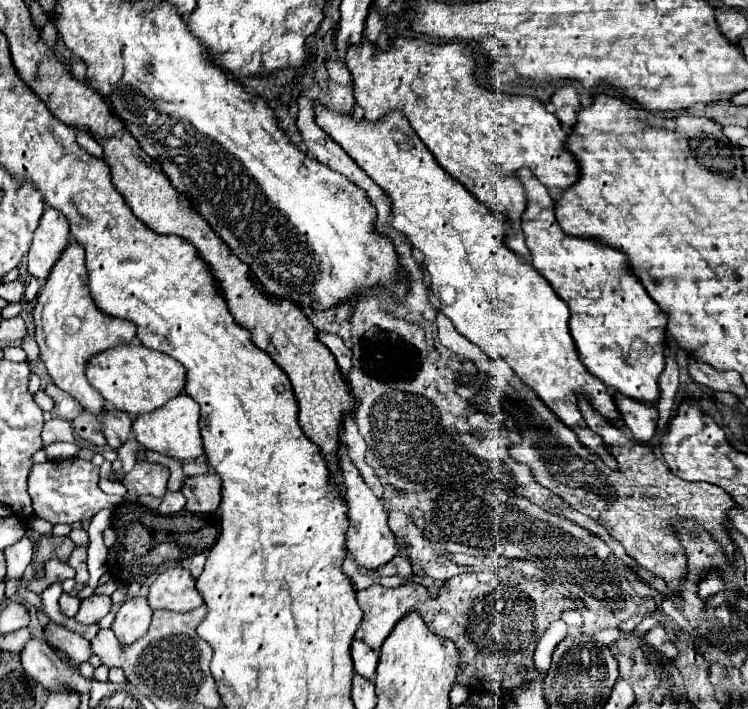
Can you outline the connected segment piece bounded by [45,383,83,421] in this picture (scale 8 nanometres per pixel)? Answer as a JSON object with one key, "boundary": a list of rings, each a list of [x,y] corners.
{"boundary":[[[49,383],[45,391],[47,391],[47,395],[55,401],[53,417],[61,417],[61,419],[73,421],[73,419],[83,411],[83,407],[79,405],[79,401],[75,401],[67,391],[61,391],[61,389],[55,387],[53,383]]]}

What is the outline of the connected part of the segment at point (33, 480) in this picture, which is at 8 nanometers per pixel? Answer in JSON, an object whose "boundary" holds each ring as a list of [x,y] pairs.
{"boundary":[[[79,457],[33,465],[33,471],[29,473],[29,495],[33,499],[35,515],[53,525],[83,523],[83,521],[89,521],[97,511],[105,507],[113,509],[121,503],[121,497],[107,495],[99,489],[99,467]]]}

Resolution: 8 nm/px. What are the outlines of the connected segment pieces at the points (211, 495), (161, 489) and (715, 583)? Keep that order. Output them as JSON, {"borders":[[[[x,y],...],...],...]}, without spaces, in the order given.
{"borders":[[[[215,473],[187,477],[181,491],[187,497],[187,511],[215,513],[221,503],[221,477]]],[[[149,461],[135,463],[135,467],[121,477],[121,483],[127,487],[127,496],[136,501],[141,495],[163,497],[167,491],[169,469],[163,465],[153,465]]],[[[709,575],[709,579],[705,579],[701,583],[701,597],[709,597],[709,595],[715,595],[723,589],[723,581],[719,581],[715,575]]]]}

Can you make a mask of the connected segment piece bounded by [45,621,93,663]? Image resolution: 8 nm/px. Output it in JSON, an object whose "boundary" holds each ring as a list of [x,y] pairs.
{"boundary":[[[49,623],[49,627],[45,629],[45,639],[55,645],[61,653],[65,653],[67,657],[71,657],[77,663],[85,663],[91,659],[93,651],[91,651],[91,643],[87,639],[83,639],[81,635],[67,631],[65,627],[57,625],[57,623]]]}

